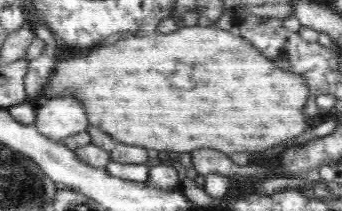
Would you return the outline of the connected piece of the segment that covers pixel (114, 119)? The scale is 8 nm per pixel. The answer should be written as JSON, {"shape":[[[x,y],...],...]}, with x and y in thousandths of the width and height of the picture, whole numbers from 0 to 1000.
{"shape":[[[596,100],[570,123],[547,128],[529,123],[520,142],[506,152],[506,166],[453,166],[453,175],[377,175],[365,194],[342,194],[325,223],[301,223],[284,242],[266,242],[254,261],[219,261],[202,280],[178,280],[164,308],[167,327],[152,351],[140,412],[126,431],[126,474],[146,460],[190,460],[202,441],[231,450],[228,479],[243,479],[254,517],[254,564],[266,602],[278,602],[322,649],[330,649],[345,678],[365,678],[368,687],[409,692],[427,706],[453,706],[459,716],[570,716],[570,706],[629,706],[646,716],[658,735],[670,725],[757,725],[775,716],[787,697],[804,697],[810,678],[845,668],[874,649],[880,630],[892,630],[909,592],[904,592],[904,555],[892,540],[904,464],[904,398],[889,379],[889,365],[842,346],[819,327],[792,280],[775,270],[722,180],[708,171],[687,171],[664,142],[646,142],[626,118],[614,118]]]}

